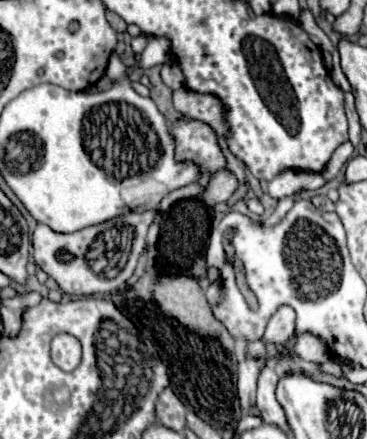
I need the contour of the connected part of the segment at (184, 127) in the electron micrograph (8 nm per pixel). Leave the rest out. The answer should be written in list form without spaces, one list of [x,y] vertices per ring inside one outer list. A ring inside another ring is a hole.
[[[194,118],[170,122],[170,136],[176,144],[176,160],[196,164],[200,174],[216,174],[226,166],[216,132],[206,122]]]

